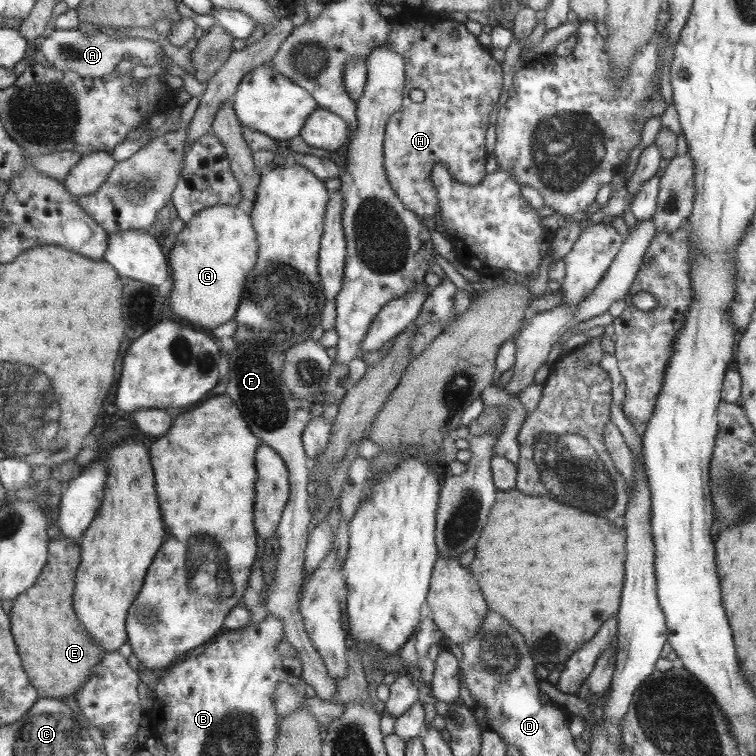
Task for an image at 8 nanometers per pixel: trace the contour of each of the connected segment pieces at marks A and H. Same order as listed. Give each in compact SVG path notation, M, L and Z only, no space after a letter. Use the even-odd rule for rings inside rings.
M59 28L45 35L36 45L46 60L56 66L57 70L71 72L74 70L83 78L101 78L109 74L122 58L137 61L145 66L157 60L157 52L161 50L158 43L139 38L114 37L105 33L85 34L79 28Z
M405 8L392 26L387 39L379 44L396 51L404 58L405 80L403 105L389 117L384 128L383 165L388 182L397 198L405 207L418 214L423 220L431 214L439 214L440 205L437 190L431 179L431 170L435 164L446 164L449 174L459 182L473 186L483 180L486 175L485 160L485 128L489 126L489 114L497 102L501 92L501 66L489 56L489 52L471 36L465 25L449 18L443 21L436 14L424 12L421 8ZM418 88L424 92L422 102L414 103L409 100L408 92Z

